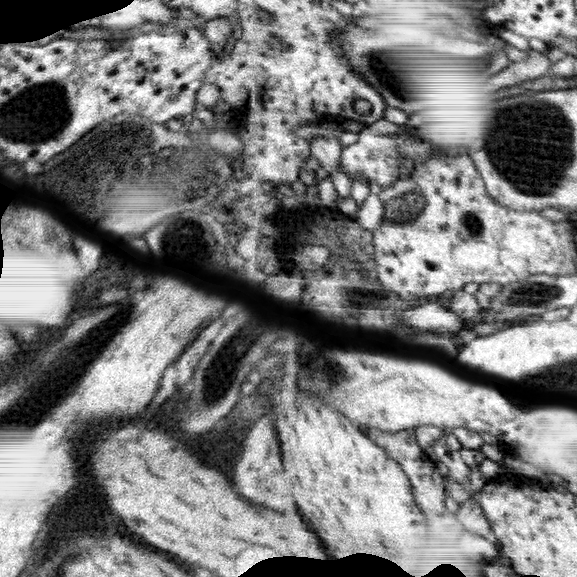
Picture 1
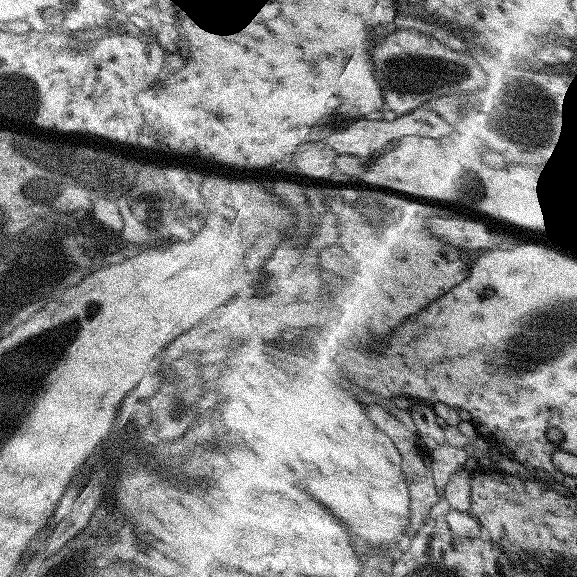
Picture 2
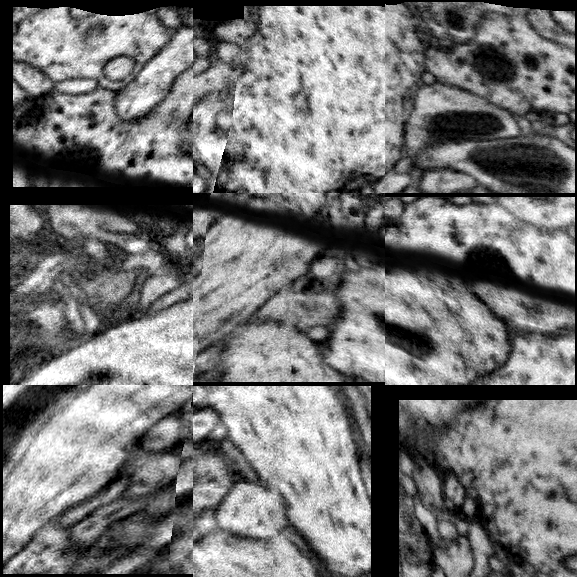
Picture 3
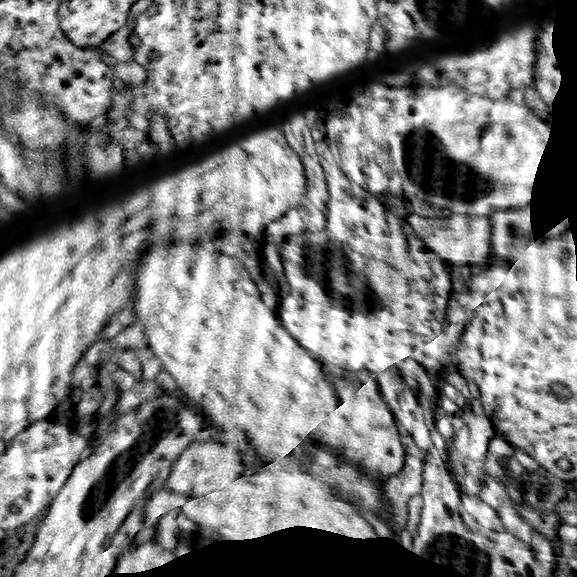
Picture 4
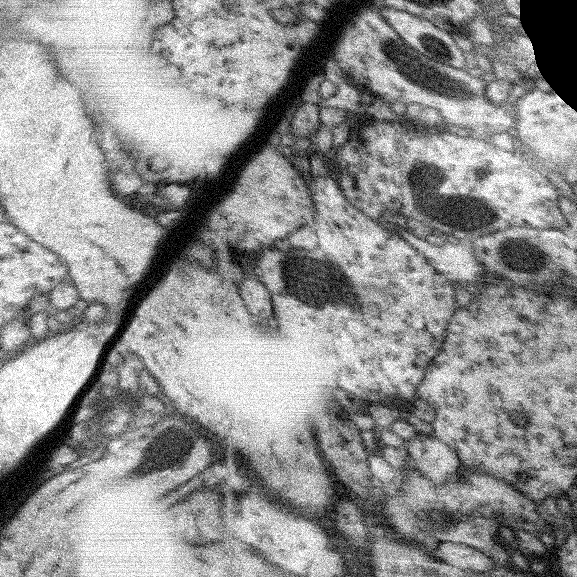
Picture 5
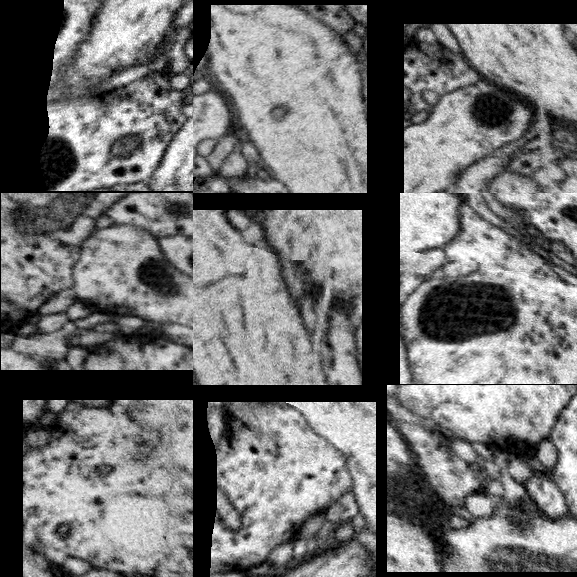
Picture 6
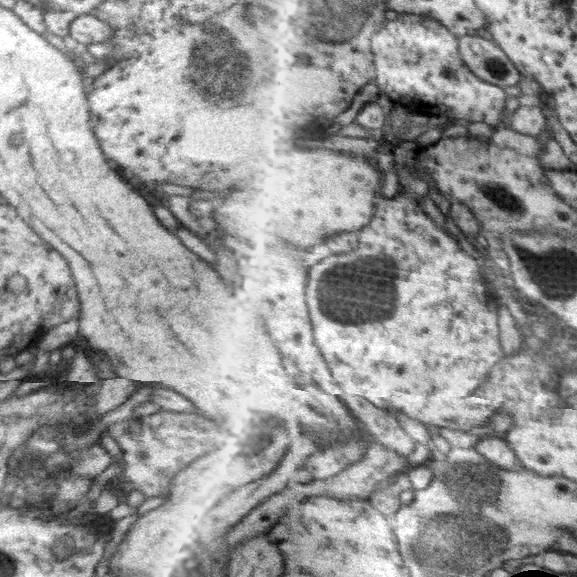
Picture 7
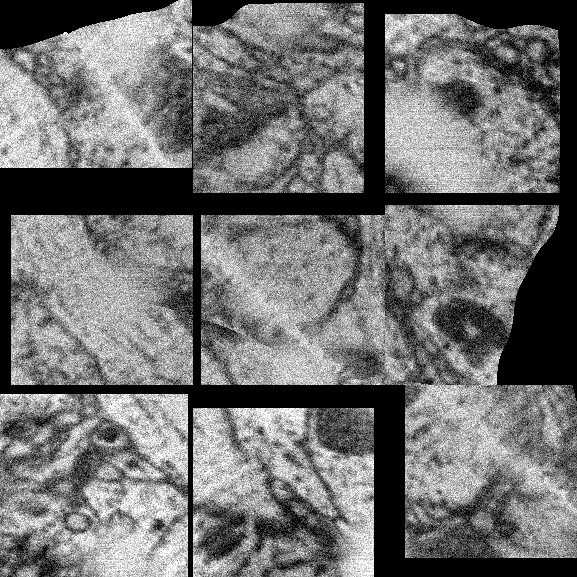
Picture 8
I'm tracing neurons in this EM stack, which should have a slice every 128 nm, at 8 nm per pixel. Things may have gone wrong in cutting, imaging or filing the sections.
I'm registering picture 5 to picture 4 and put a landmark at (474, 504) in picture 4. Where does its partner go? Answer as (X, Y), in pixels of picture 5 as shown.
(434, 545)

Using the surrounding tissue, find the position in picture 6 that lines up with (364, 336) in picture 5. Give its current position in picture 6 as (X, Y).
(511, 371)

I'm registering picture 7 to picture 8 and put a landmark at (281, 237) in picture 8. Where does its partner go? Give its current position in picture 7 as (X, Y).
(314, 153)

